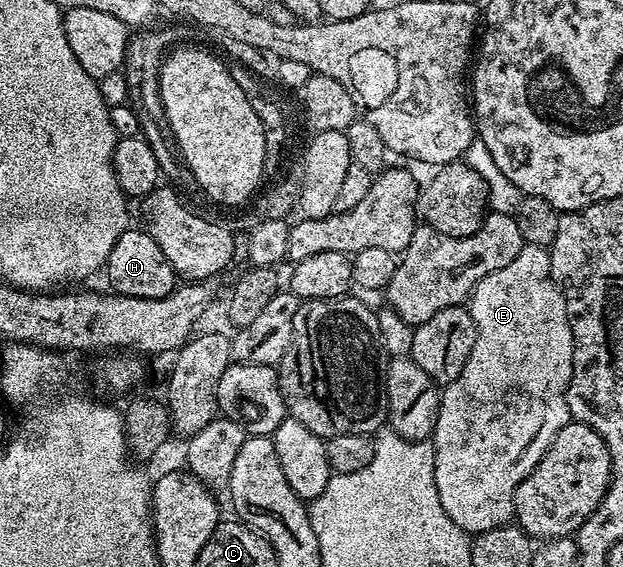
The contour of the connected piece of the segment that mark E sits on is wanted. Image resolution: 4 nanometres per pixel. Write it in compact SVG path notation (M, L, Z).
M526 244L519 250L519 254L515 254L515 258L511 258L511 262L507 262L507 266L484 276L473 288L473 295L467 301L467 311L473 320L473 328L475 333L477 332L477 337L474 338L473 345L469 348L469 357L466 358L461 373L449 385L444 385L437 425L431 437L431 447L435 490L447 518L451 518L451 522L455 522L455 526L459 526L463 531L476 534L492 528L501 528L514 519L513 495L515 490L529 477L533 467L543 458L555 434L559 434L559 430L563 430L563 426L570 423L571 417L569 409L565 407L563 395L563 377L573 367L573 335L567 318L565 299L557 288L557 283L553 281L553 275L549 269L548 251L539 244Z

